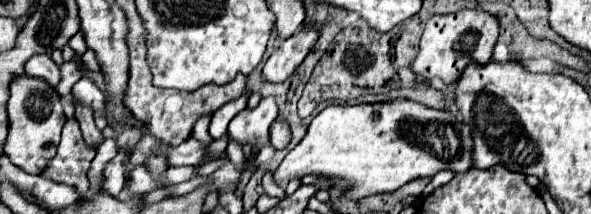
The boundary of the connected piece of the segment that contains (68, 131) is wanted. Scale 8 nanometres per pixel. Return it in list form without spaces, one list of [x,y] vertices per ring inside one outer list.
[[[69,119],[63,127],[63,137],[61,137],[57,155],[51,161],[51,167],[43,171],[43,177],[57,183],[71,185],[77,191],[87,191],[89,189],[87,171],[95,155],[97,155],[95,149],[83,141],[77,121]]]

